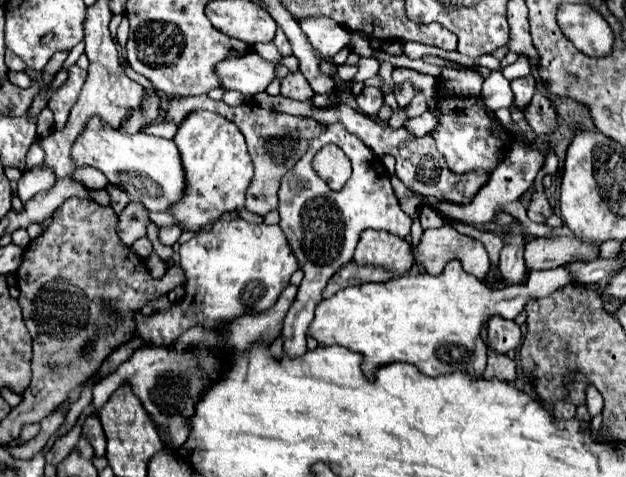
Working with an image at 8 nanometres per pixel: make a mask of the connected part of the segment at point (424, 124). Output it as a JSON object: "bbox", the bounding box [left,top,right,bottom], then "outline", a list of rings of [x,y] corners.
{"bbox":[404,112,436,138],"outline":[[[424,112],[424,114],[418,116],[418,118],[412,118],[412,120],[406,120],[406,122],[404,122],[404,128],[406,128],[412,136],[416,136],[416,138],[428,134],[434,126],[436,126],[436,118],[434,118],[432,114],[428,114],[428,112]]]}

